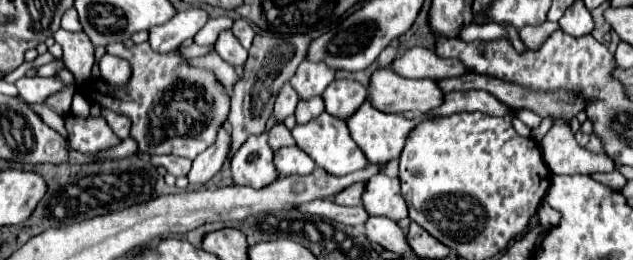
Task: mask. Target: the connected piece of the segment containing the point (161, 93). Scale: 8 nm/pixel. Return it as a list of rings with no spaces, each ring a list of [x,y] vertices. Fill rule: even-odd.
[[[149,41],[133,47],[125,47],[123,43],[113,43],[107,47],[109,55],[117,55],[129,61],[131,65],[131,77],[125,85],[111,85],[105,79],[91,79],[85,87],[79,87],[79,91],[87,97],[87,101],[93,101],[105,109],[111,109],[119,115],[127,115],[131,119],[131,137],[137,141],[137,153],[139,155],[179,155],[187,159],[195,159],[195,155],[203,153],[207,147],[211,147],[217,139],[219,127],[227,121],[229,115],[229,95],[221,91],[219,79],[209,69],[191,67],[179,51],[173,53],[155,53],[149,47]],[[177,81],[185,81],[185,85],[195,85],[197,95],[207,101],[209,111],[193,117],[183,119],[171,119],[171,125],[151,125],[151,113],[153,107],[171,91],[177,89]]]

